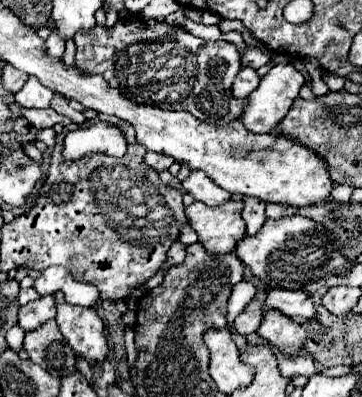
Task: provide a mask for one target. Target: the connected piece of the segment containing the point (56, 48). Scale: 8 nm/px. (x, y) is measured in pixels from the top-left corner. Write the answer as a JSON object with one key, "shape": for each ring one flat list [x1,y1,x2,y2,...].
{"shape":[[49,23,49,37,45,39,45,45,47,45,47,51,49,51,49,57,51,59,61,59,63,53,65,53,65,41,57,35,57,27,53,27,53,23]]}

